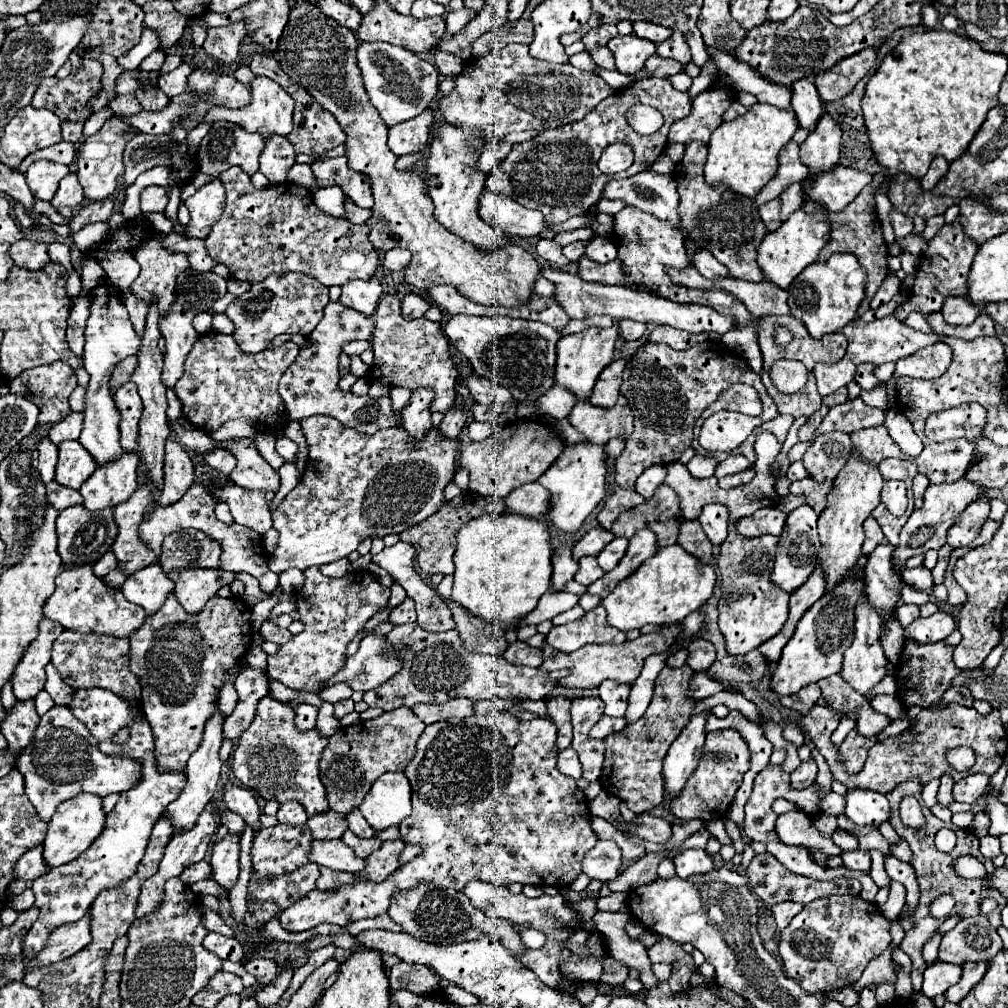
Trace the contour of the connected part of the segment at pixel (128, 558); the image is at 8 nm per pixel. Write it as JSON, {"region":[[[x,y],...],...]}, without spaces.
{"region":[[[138,467],[138,489],[136,489],[136,493],[132,493],[130,499],[126,499],[124,503],[120,503],[114,509],[114,517],[116,517],[116,523],[118,523],[118,537],[112,545],[112,551],[116,551],[114,555],[118,559],[118,565],[124,567],[126,575],[132,575],[132,571],[138,571],[138,569],[156,561],[156,553],[148,545],[144,545],[144,541],[140,541],[140,537],[138,537],[138,525],[144,517],[144,511],[154,501],[154,493],[160,493],[160,487],[154,485],[152,477],[146,471],[148,471],[146,467]]]}

